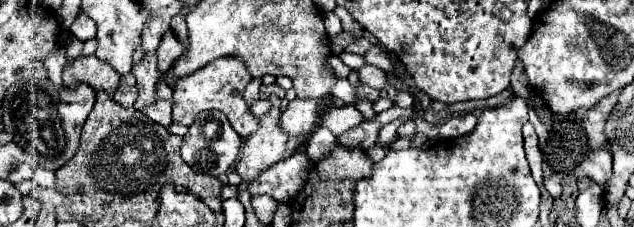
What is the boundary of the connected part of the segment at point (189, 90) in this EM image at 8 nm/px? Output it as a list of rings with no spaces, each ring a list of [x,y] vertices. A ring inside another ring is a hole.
[[[227,56],[227,58],[217,58],[209,62],[197,72],[175,80],[173,84],[173,122],[191,126],[199,112],[221,110],[229,118],[235,132],[239,132],[239,136],[243,138],[249,136],[257,128],[257,120],[255,116],[251,116],[251,110],[243,100],[243,92],[249,82],[251,82],[251,76],[239,58]]]

